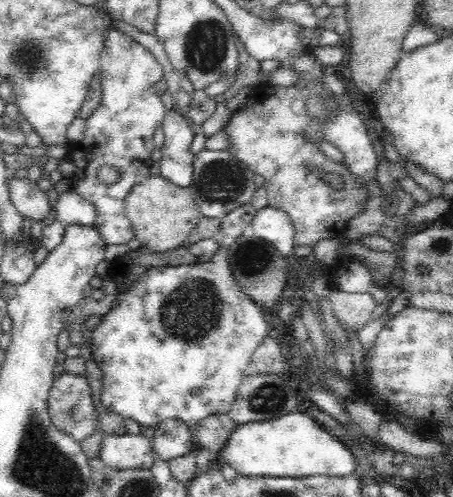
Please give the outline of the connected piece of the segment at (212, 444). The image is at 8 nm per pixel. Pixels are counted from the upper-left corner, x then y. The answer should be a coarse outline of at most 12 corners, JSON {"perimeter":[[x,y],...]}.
{"perimeter":[[227,414],[192,429],[195,446],[216,457],[237,425]]}

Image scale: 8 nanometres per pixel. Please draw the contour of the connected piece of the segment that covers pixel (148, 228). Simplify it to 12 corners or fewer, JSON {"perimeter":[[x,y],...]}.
{"perimeter":[[160,175],[125,200],[135,239],[185,246],[203,217],[191,192]]}

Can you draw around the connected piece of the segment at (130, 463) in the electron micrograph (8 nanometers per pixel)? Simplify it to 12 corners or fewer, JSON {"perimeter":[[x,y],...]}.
{"perimeter":[[106,434],[98,457],[116,470],[148,470],[144,435]]}

